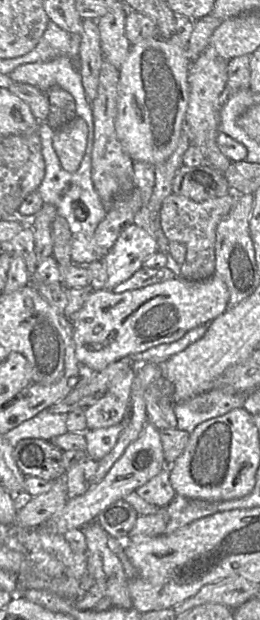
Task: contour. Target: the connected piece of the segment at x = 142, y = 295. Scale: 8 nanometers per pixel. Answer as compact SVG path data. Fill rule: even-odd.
M217 275L193 281L175 276L140 289L114 293L90 290L87 299L71 322L76 358L98 372L130 354L180 340L188 331L209 324L229 308L229 290Z

